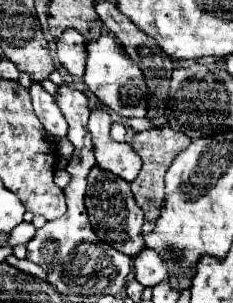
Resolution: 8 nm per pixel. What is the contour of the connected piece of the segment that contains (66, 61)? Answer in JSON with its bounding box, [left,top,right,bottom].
[57,29,87,79]

